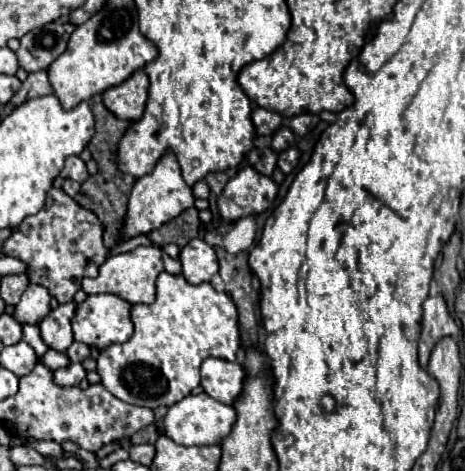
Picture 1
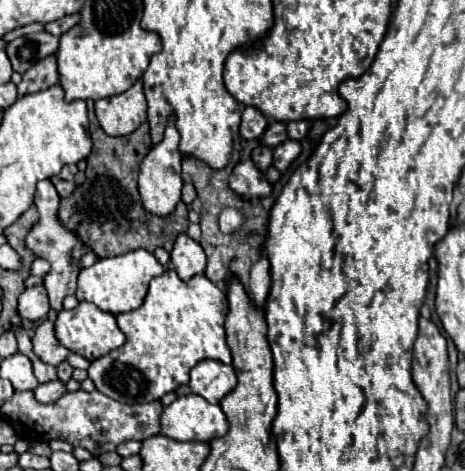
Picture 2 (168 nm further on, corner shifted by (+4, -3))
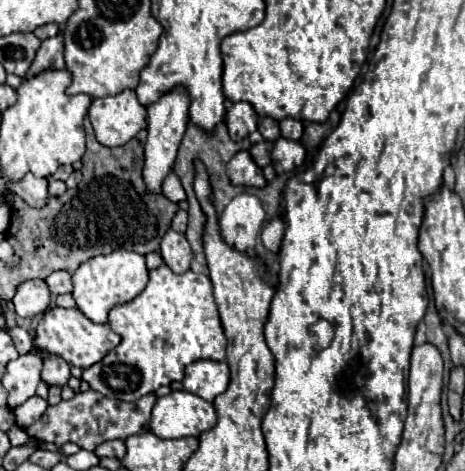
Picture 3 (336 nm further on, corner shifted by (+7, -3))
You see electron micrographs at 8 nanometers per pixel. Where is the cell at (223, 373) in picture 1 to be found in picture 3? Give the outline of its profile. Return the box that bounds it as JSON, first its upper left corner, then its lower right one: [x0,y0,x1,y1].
[182,360,230,402]

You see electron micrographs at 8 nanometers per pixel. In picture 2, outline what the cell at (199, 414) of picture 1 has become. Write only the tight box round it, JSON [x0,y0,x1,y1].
[161,394,229,442]

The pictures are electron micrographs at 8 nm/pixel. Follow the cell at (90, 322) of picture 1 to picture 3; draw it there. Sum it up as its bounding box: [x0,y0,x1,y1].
[34,308,120,368]

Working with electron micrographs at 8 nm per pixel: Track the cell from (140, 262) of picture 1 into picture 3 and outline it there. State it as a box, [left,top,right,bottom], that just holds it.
[72,248,148,324]

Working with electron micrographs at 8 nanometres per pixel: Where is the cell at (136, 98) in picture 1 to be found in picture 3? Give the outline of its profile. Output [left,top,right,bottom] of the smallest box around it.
[90,90,146,146]

